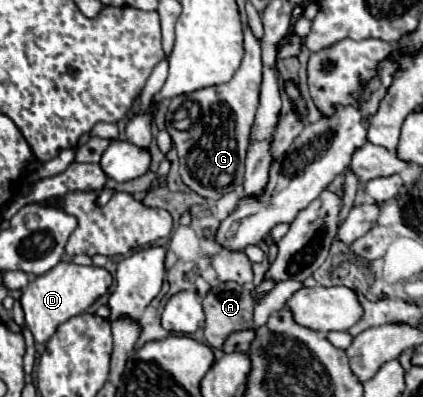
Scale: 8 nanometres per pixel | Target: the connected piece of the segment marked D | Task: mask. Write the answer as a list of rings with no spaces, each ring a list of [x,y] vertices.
[[[60,261],[60,265],[50,269],[44,277],[34,277],[28,283],[28,287],[22,289],[22,299],[20,299],[26,315],[26,325],[32,331],[34,339],[38,343],[46,343],[54,335],[58,325],[86,311],[98,297],[102,297],[108,291],[110,285],[112,285],[112,275],[104,267],[96,265],[84,267],[66,261]]]

